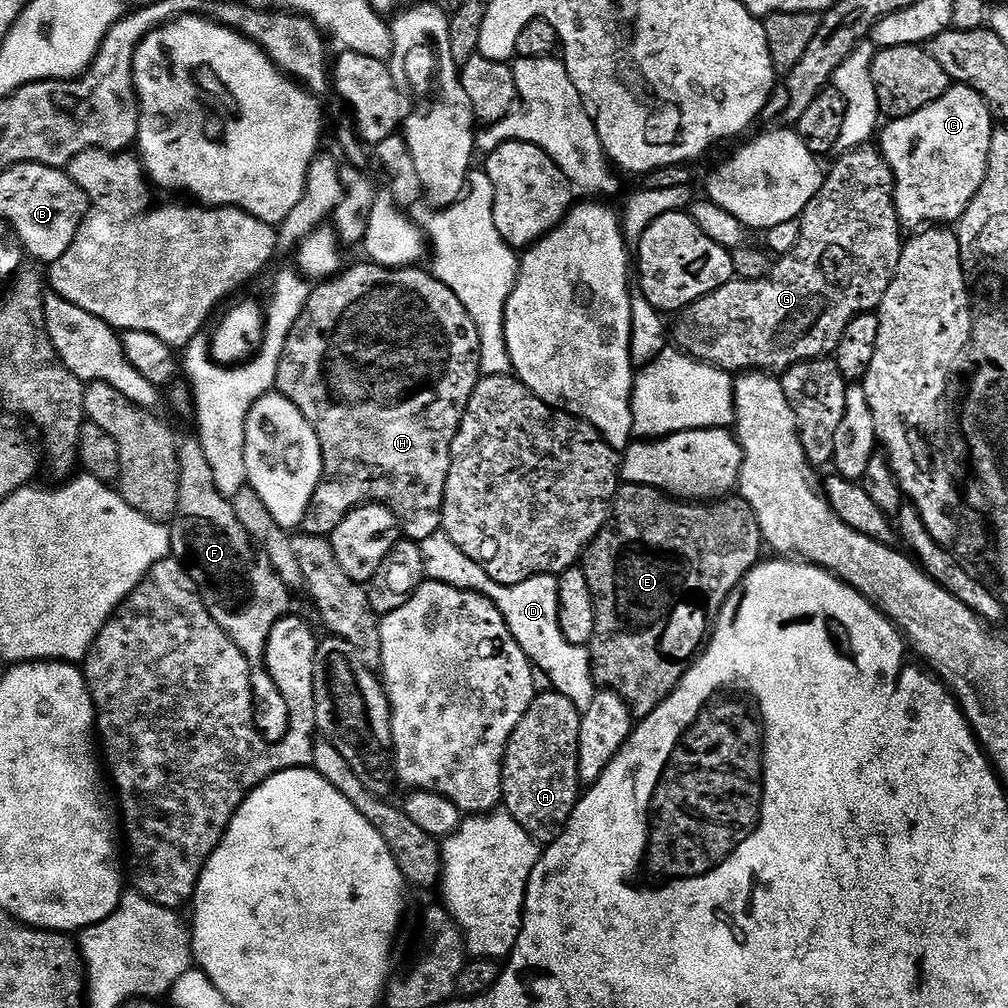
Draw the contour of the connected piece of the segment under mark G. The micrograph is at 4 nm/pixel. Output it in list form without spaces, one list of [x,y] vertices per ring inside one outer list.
[[[861,146],[843,155],[832,169],[827,169],[824,185],[799,216],[797,244],[773,263],[767,276],[761,280],[734,278],[675,317],[670,340],[679,351],[729,374],[757,370],[783,374],[795,364],[816,362],[819,356],[831,357],[851,320],[879,309],[886,290],[890,290],[902,247],[892,171],[876,146]]]

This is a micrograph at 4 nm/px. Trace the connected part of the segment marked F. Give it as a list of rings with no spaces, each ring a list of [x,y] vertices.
[[[181,439],[176,449],[180,465],[178,466],[178,506],[170,524],[172,533],[171,555],[179,560],[184,568],[194,578],[194,586],[198,586],[202,602],[206,602],[206,610],[222,626],[222,630],[242,650],[248,659],[249,668],[259,669],[266,660],[268,639],[279,620],[285,619],[288,612],[288,596],[290,590],[278,578],[274,566],[270,566],[270,558],[266,558],[255,547],[252,540],[242,530],[242,522],[238,522],[238,514],[234,514],[231,499],[223,496],[216,489],[214,476],[210,471],[210,462],[206,459],[206,450],[202,450],[199,439]]]

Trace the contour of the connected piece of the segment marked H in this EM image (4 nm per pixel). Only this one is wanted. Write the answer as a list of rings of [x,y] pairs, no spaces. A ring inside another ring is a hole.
[[[363,262],[353,268],[345,267],[339,274],[317,283],[309,291],[308,301],[298,314],[298,322],[294,322],[294,330],[290,330],[290,338],[286,338],[286,350],[282,350],[282,362],[278,362],[278,378],[275,391],[290,398],[298,410],[314,426],[314,434],[318,434],[318,442],[324,459],[324,475],[320,485],[314,490],[314,498],[304,515],[302,531],[311,536],[331,537],[334,530],[353,510],[363,504],[383,504],[395,514],[400,521],[403,535],[417,542],[430,538],[430,534],[441,531],[442,513],[444,511],[444,495],[446,494],[446,478],[450,474],[452,447],[458,434],[458,426],[464,417],[466,406],[470,402],[470,394],[474,394],[474,386],[480,379],[480,339],[478,326],[474,326],[474,318],[458,302],[458,294],[450,290],[423,267],[387,268],[386,266]]]

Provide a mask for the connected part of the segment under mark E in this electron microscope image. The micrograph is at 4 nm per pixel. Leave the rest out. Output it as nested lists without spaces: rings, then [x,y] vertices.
[[[621,483],[616,502],[612,506],[612,515],[608,517],[608,523],[603,530],[592,540],[592,544],[584,552],[582,567],[586,574],[586,582],[590,582],[590,594],[594,594],[594,610],[596,621],[594,622],[594,638],[587,645],[588,656],[592,660],[592,680],[600,683],[604,690],[617,692],[626,702],[633,717],[643,718],[654,714],[658,706],[662,706],[664,699],[671,692],[680,687],[682,678],[696,663],[699,656],[704,655],[704,645],[710,639],[710,633],[714,627],[716,616],[722,610],[726,598],[746,578],[751,568],[761,563],[760,548],[765,547],[764,536],[758,526],[758,518],[754,518],[754,510],[750,510],[748,503],[742,498],[720,498],[715,502],[681,502],[658,488],[642,486],[641,484]]]

